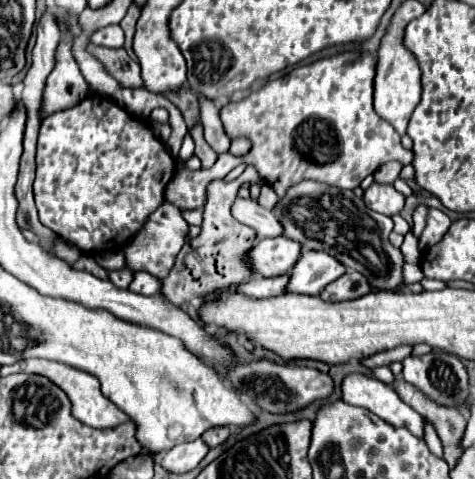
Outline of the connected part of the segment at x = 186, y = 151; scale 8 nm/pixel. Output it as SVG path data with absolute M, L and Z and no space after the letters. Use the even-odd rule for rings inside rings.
M187 133L185 135L185 139L183 139L183 145L181 145L181 151L179 151L179 161L181 163L185 163L189 157L193 157L193 149L195 149L195 145L193 145L193 139L191 139L191 135Z

